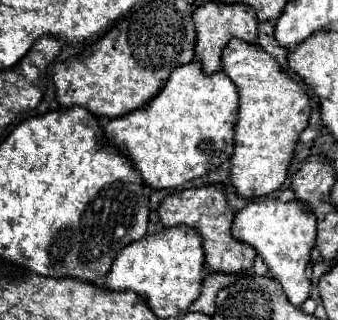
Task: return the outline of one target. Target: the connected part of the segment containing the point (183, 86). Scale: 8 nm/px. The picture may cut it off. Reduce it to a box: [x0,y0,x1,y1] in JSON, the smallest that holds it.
[106,62,238,190]

